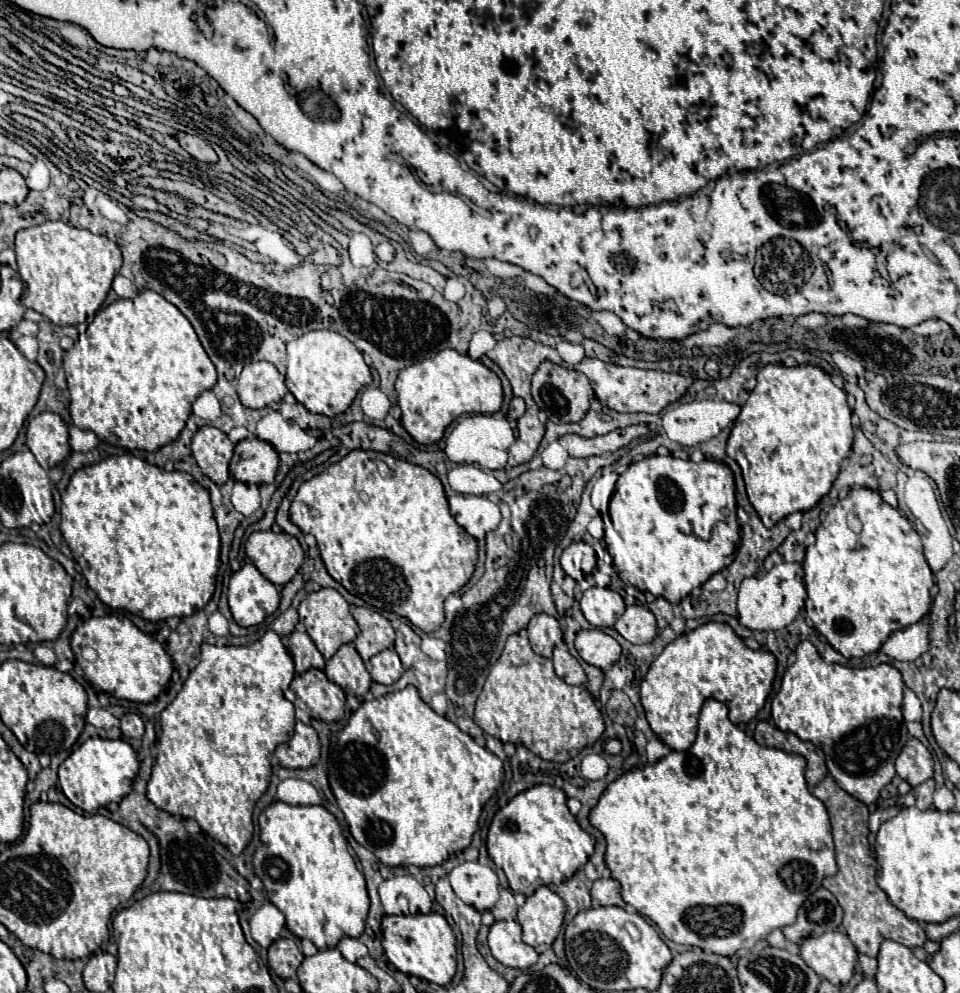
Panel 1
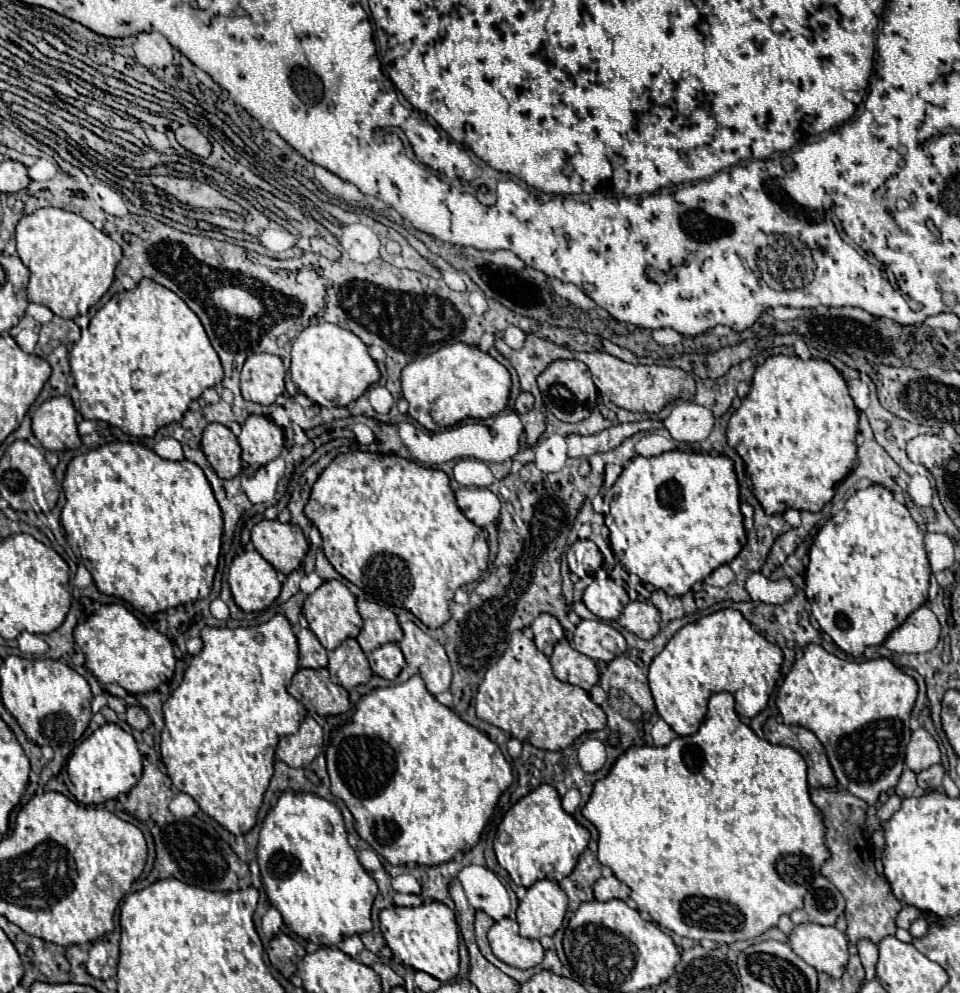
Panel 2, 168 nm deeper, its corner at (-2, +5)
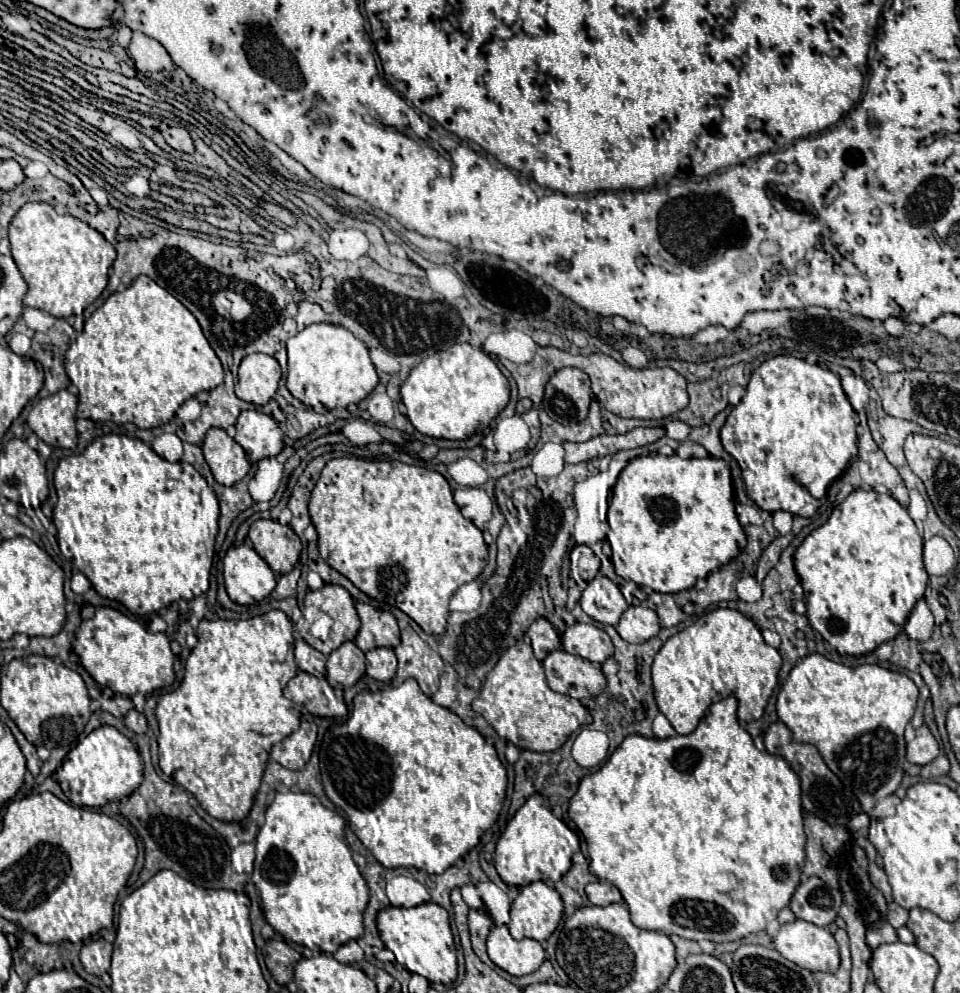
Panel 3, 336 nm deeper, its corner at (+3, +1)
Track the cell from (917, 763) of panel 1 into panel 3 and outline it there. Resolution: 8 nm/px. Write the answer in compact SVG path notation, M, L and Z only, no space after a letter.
M922 724L916 730L916 738L908 744L908 752L906 752L906 760L910 764L918 764L924 766L928 762L932 762L934 758L938 758L940 750L938 750L938 742L936 738L930 734L930 730Z

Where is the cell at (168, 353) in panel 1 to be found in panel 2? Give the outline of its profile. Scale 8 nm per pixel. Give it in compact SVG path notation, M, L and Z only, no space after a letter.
M143 278L135 290L115 294L91 318L81 338L69 352L70 372L79 390L79 412L87 420L103 420L119 426L131 436L155 436L155 432L171 422L179 422L189 408L189 402L199 398L205 388L217 386L223 380L223 368L213 350L205 328L197 314L165 286Z

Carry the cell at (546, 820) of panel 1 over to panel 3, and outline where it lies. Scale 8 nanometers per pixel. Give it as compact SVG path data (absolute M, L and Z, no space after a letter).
M532 794L506 824L496 842L494 866L508 886L524 888L536 880L558 882L572 866L572 854L580 848L576 832L558 820L540 794Z

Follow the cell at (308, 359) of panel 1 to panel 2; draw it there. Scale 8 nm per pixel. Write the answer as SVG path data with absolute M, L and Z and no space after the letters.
M337 324L307 326L295 340L291 350L291 380L293 384L319 406L347 406L357 400L371 384L379 380L379 368L369 356L367 346L353 332Z

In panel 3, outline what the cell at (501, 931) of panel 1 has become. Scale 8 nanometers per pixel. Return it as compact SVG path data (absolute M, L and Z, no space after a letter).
M494 926L488 934L490 960L512 976L526 976L540 968L546 958L540 942L522 938L514 940L506 926Z

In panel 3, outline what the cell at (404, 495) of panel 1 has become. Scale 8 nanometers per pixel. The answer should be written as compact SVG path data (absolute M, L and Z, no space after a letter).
M334 458L324 466L314 486L308 510L318 530L318 548L324 562L372 600L408 614L432 636L438 636L446 628L452 594L462 584L476 580L488 562L482 532L460 514L446 478L422 466L408 466L398 460Z

